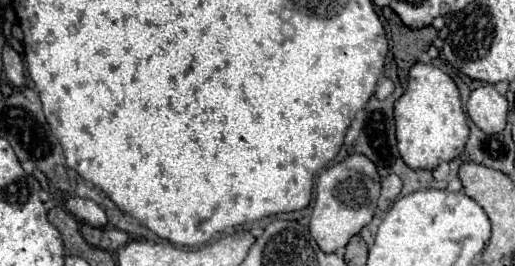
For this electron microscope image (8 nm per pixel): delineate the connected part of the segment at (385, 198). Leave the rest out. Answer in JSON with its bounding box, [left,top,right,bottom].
[378,174,402,210]

